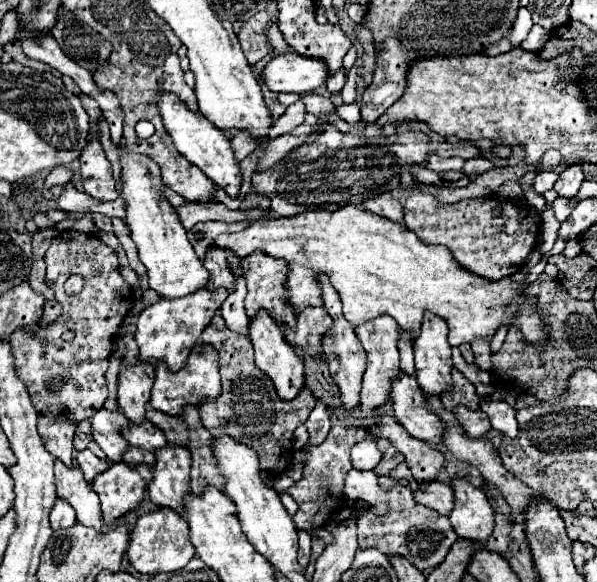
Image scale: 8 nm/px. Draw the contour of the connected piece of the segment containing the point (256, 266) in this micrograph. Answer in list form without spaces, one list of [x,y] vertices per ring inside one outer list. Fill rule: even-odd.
[[[254,251],[254,255],[248,255],[240,259],[237,267],[231,267],[234,275],[244,275],[248,281],[248,295],[246,295],[246,313],[248,317],[254,317],[256,311],[262,307],[270,313],[272,319],[284,321],[290,327],[296,323],[296,311],[292,311],[292,303],[286,299],[286,277],[288,277],[288,263],[284,259],[276,259],[270,255],[264,255],[262,251]]]

